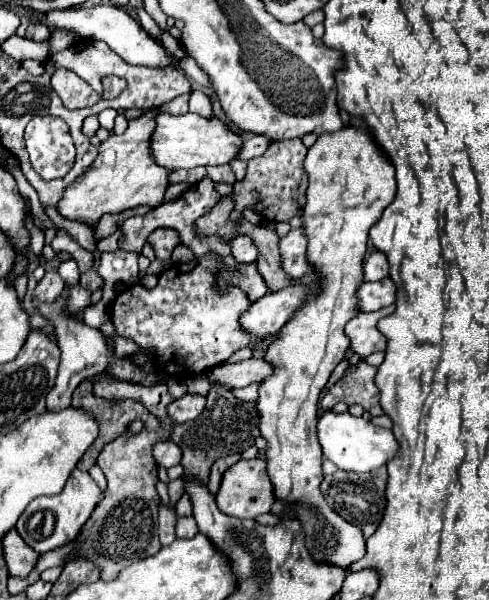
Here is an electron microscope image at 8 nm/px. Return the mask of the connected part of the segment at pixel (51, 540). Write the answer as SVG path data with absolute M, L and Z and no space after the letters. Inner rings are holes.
M76 468L76 470L72 472L72 476L68 478L68 482L66 482L66 486L64 486L64 490L62 490L60 494L34 498L34 500L26 506L26 510L22 512L22 516L20 516L18 524L16 524L16 530L20 532L20 536L24 538L24 542L26 542L30 548L34 548L38 554L44 554L44 552L48 552L48 550L54 550L54 548L58 548L58 546L64 546L64 544L72 542L72 540L78 536L78 532L80 532L80 528L84 526L84 522L90 518L90 514L92 514L92 510L96 508L96 504L100 502L100 498L102 498L102 490L100 490L98 484L94 482L94 478L92 478L88 472ZM38 510L50 510L50 512L56 516L56 528L54 528L52 536L40 538L40 540L34 538L34 536L28 536L28 528L26 528L28 518L30 518L34 512L38 512Z

